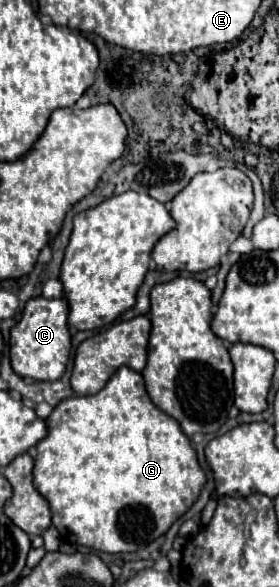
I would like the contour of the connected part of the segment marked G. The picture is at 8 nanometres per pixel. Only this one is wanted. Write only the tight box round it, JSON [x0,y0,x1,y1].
[33,367,207,553]

